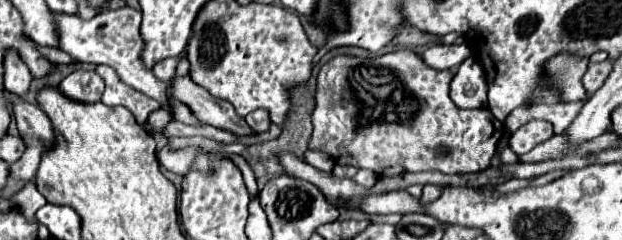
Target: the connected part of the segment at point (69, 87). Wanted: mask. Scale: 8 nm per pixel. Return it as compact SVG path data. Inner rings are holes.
M75 70L61 84L59 90L63 96L75 102L99 102L103 94L101 76L95 70Z

